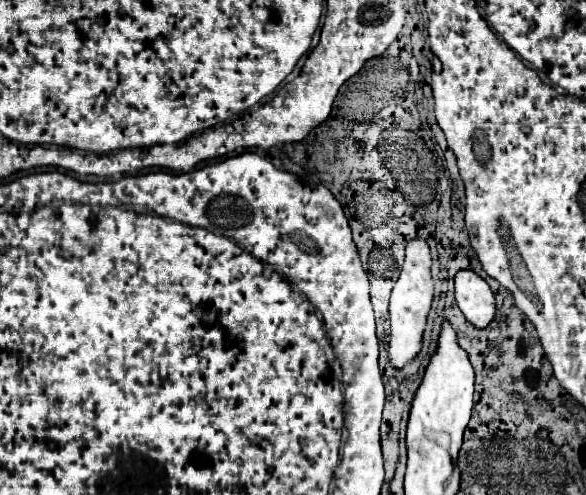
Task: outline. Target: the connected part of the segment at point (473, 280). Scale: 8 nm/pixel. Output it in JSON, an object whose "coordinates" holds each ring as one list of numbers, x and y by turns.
{"coordinates":[[466,268,456,274,456,302,462,314,476,328,486,328,496,312,494,292,484,278,480,278,474,270]]}

